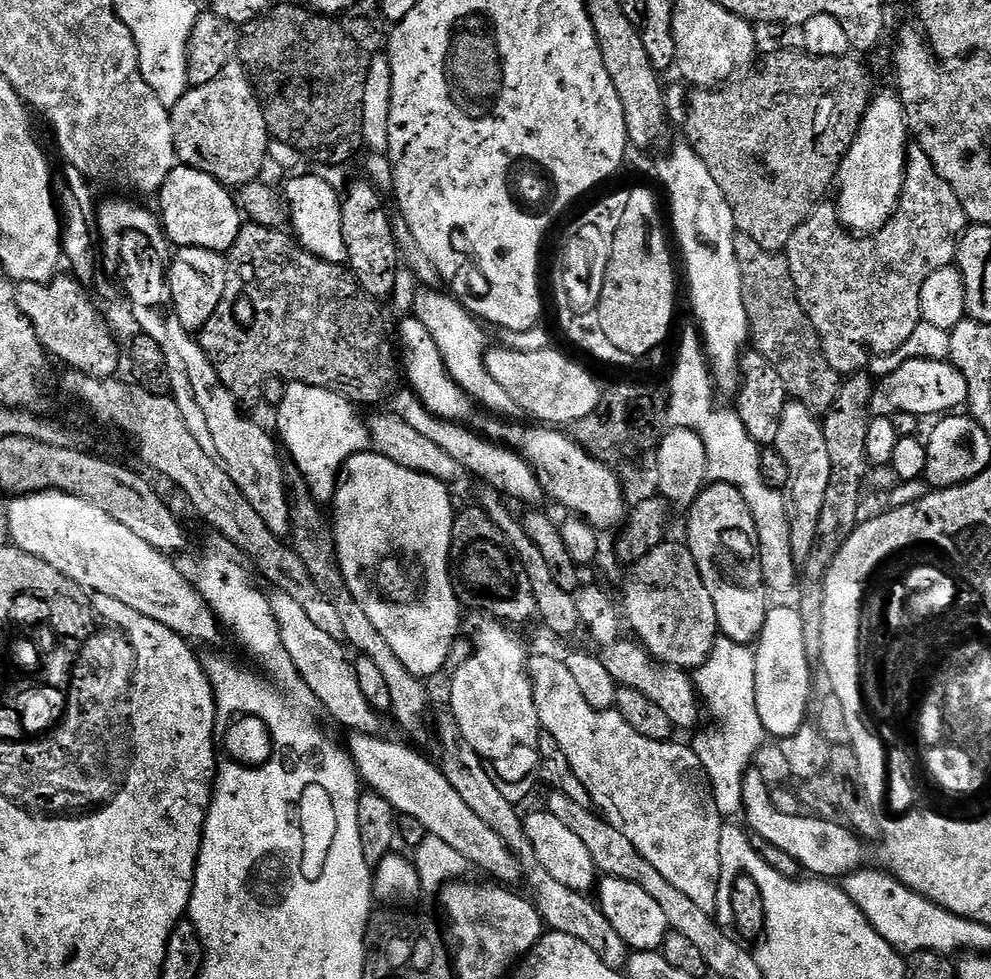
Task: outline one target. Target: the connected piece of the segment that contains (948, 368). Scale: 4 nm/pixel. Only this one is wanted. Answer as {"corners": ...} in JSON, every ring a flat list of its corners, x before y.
{"corners":[[918,357,898,366,888,376,879,377,872,389,872,414,894,417,896,414,914,414,921,418,940,418,955,413,968,403,966,378,956,365,945,360,927,360]]}

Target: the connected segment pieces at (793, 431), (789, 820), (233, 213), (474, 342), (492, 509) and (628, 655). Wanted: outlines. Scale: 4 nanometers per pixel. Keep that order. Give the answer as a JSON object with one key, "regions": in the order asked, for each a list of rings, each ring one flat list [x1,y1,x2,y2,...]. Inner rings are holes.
{"regions":[[[789,402,782,412,782,427,778,430,775,451,780,451,784,464,789,468,788,521,790,522,790,544,792,556,802,566,810,558,810,548,818,534,818,517,822,515,822,502,826,502,826,486,830,482,830,449,826,447,824,425,817,413,806,406]],[[754,766,744,775,742,802,744,803,742,816,743,819,748,819,747,827,751,835,761,836,771,845,778,846,783,853,790,854,800,864,801,869,813,877,843,878,852,872,860,871,865,863,865,841,851,827,843,828,842,825,835,824,835,819,832,818,817,818,815,815,812,817,807,814,799,816,782,814,782,810,774,806,770,784]],[[178,164,158,193,162,202,160,218,163,231,175,247,201,248,231,253,240,237,244,222,235,195,212,175]],[[424,290,416,300,414,315,430,330,434,342,438,342,438,350,442,354,449,374,466,390,477,405,485,404,487,411,492,414,508,414,504,412,517,411,517,406,506,392,490,376,487,370,485,353,490,348,490,342,484,337,485,329,481,321,477,320,471,312,465,310,463,304,455,296,444,290]],[[483,483,478,487,477,505,483,509,487,516,500,530,506,535,507,540,514,546,515,553,518,554,519,560,523,562,523,568,530,577,530,584,534,589,534,598,536,611,539,619,542,618,547,628,560,635,568,636,574,633,577,628,581,627,580,610,576,604,575,595,559,586,554,579,554,572,550,569,550,564,543,557,542,550,535,545,534,540,526,534,523,521,514,516,508,508,507,499,504,494,491,484]],[[619,640,612,645,605,646,599,651,598,657,619,687,634,688,652,702,656,702,670,717,677,729,692,727,695,729,698,726,696,724,700,720,702,702,693,677,685,669,660,665,648,655,642,644,634,640,630,642]]]}

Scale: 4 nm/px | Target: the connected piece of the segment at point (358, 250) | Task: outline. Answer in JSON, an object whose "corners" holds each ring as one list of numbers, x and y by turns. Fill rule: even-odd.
{"corners":[[368,178,361,179,356,181,353,179,342,196,342,234,346,234,347,267,356,276,356,281,362,286,362,290,366,290,366,294,384,302,387,301,387,296,395,290,396,279,400,276,400,270,402,272,400,250,392,229,394,216,392,212,388,213,388,208,384,205,385,197,372,181]]}

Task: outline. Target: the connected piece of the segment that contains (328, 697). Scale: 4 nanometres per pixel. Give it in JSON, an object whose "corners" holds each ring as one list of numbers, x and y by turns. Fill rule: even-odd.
{"corners":[[273,591,269,595,270,608,274,610,274,618,278,618,278,628,282,634,282,644,286,646,286,654,290,654,290,662,298,670,298,674,304,679,304,684,312,699,320,704,341,724,344,728,350,728,350,732,361,736,380,736,381,713,372,708,366,700,362,689,358,686,358,678,355,676,355,666,348,656,345,645,339,640,330,638,319,626,314,626,314,618,308,617,290,598,290,594]]}

